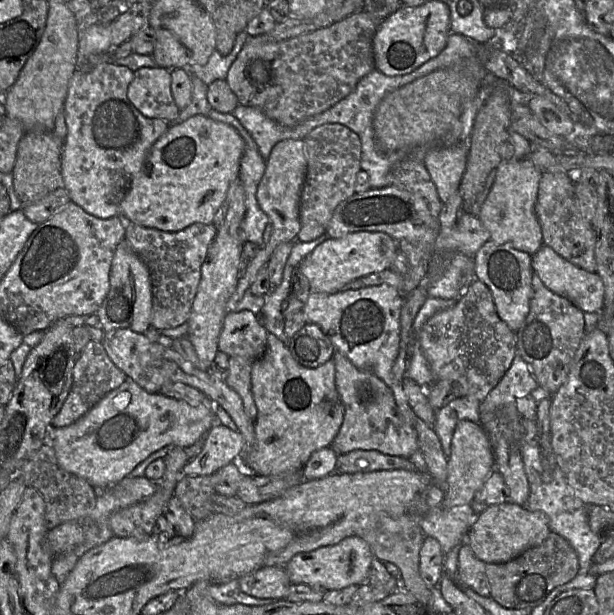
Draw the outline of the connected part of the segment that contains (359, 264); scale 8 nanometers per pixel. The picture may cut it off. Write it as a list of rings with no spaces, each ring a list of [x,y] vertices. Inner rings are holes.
[[[353,232],[320,243],[298,269],[309,282],[310,292],[337,293],[341,288],[361,277],[389,269],[398,251],[398,242],[387,233]]]

